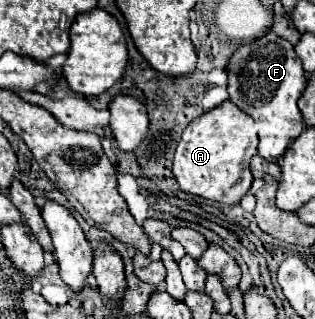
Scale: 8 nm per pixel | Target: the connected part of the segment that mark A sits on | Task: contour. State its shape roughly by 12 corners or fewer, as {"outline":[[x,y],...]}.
{"outline":[[226,100],[186,128],[172,174],[186,194],[238,204],[254,120]]}

